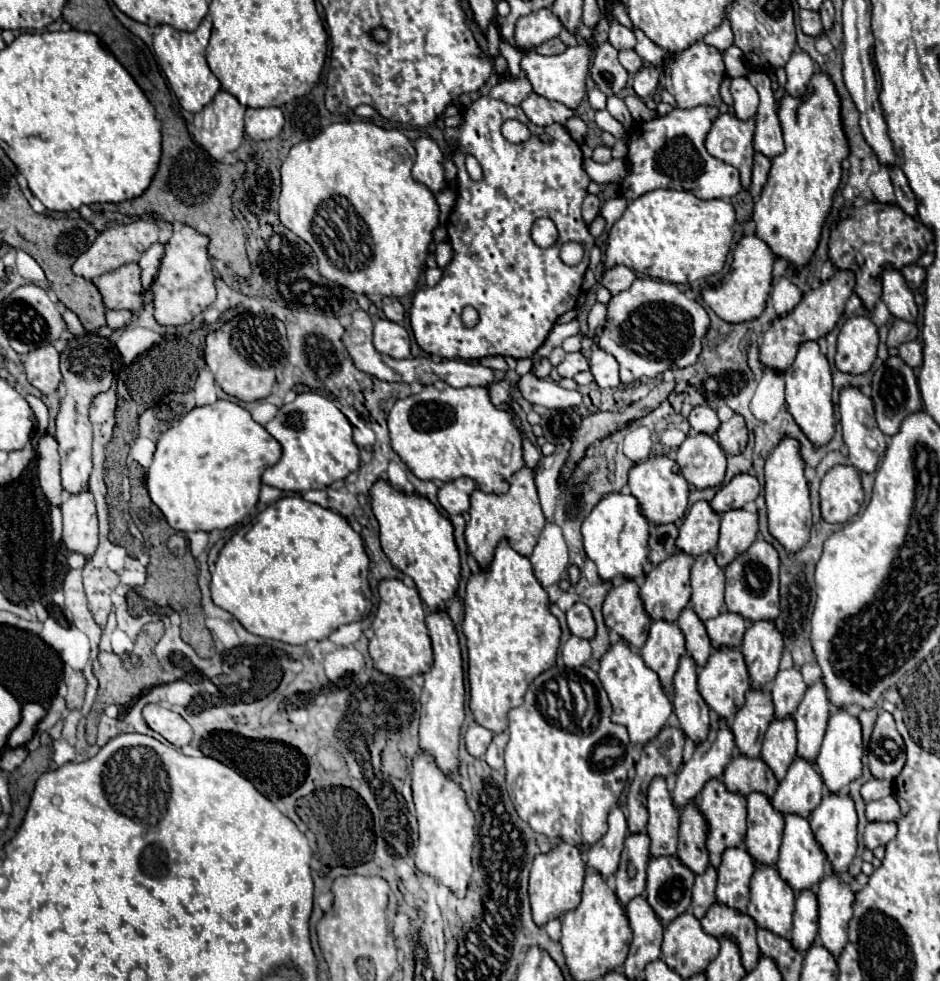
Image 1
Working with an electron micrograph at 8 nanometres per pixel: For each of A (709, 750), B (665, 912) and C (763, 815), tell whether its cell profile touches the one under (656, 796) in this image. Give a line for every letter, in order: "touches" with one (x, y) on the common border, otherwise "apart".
A: touches (673, 802)
B: touches (662, 855)
C: apart

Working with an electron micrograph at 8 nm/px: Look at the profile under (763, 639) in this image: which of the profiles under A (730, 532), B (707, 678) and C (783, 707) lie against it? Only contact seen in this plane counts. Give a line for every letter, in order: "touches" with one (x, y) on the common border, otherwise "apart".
A: apart
B: touches (746, 667)
C: touches (772, 680)

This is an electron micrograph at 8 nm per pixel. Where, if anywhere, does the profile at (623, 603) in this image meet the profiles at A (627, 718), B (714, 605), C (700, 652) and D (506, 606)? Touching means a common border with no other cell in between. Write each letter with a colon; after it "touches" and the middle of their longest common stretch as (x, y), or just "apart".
A: touches (628, 644)
B: apart
C: apart
D: apart

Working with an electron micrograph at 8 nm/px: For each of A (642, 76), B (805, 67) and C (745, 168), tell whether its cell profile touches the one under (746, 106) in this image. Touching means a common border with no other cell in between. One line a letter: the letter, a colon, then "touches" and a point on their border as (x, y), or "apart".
A: apart
B: apart
C: touches (740, 118)

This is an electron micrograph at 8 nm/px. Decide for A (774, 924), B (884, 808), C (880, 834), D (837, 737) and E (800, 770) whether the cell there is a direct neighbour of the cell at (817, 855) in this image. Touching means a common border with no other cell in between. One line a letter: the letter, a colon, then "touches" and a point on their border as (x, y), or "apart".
A: touches (784, 881)
B: apart
C: apart
D: apart
E: touches (798, 815)

